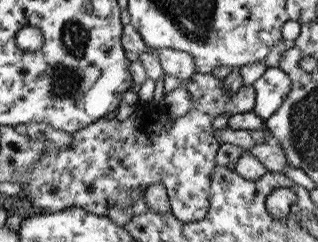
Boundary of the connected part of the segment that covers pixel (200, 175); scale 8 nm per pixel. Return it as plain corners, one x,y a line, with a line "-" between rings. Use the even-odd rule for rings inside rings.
198,71
188,81
164,75
162,83
164,93
186,86
195,100
194,110
178,118
145,109
134,111
123,121
103,116
96,119
70,134
70,147
60,147
56,155
44,153
26,169
26,175
16,181
24,190
22,197
48,212
78,207
94,215
106,215
108,205
125,211
131,199
136,201
140,187
161,182
174,218
186,223
204,218
209,206
214,153
219,145
210,133
210,123
218,114
250,112
255,103
254,89
243,85
230,96
223,91
222,80

